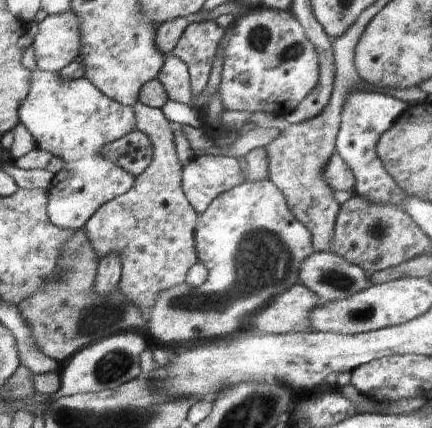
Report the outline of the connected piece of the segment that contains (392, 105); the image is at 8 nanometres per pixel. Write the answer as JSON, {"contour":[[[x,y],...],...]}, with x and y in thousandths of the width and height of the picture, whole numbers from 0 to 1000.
{"contour":[[[843,208],[815,213],[792,250],[787,292],[775,329],[775,353],[794,367],[822,407],[822,451],[852,465],[870,479],[931,481],[931,465],[942,451],[903,414],[875,360],[870,339],[889,306],[898,306],[917,276],[926,273],[949,245],[903,222],[889,222],[875,210]]]}

